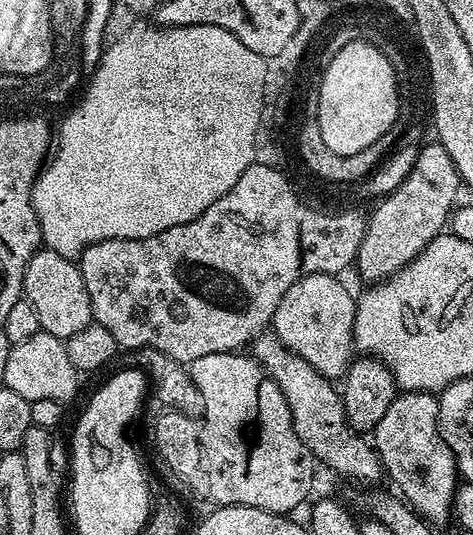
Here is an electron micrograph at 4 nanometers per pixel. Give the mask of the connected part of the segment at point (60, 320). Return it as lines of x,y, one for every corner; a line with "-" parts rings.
42,247
31,255
25,268
23,297
35,307
42,330
56,337
70,337
94,324
91,299
87,296
87,283
83,283
80,264
50,249

